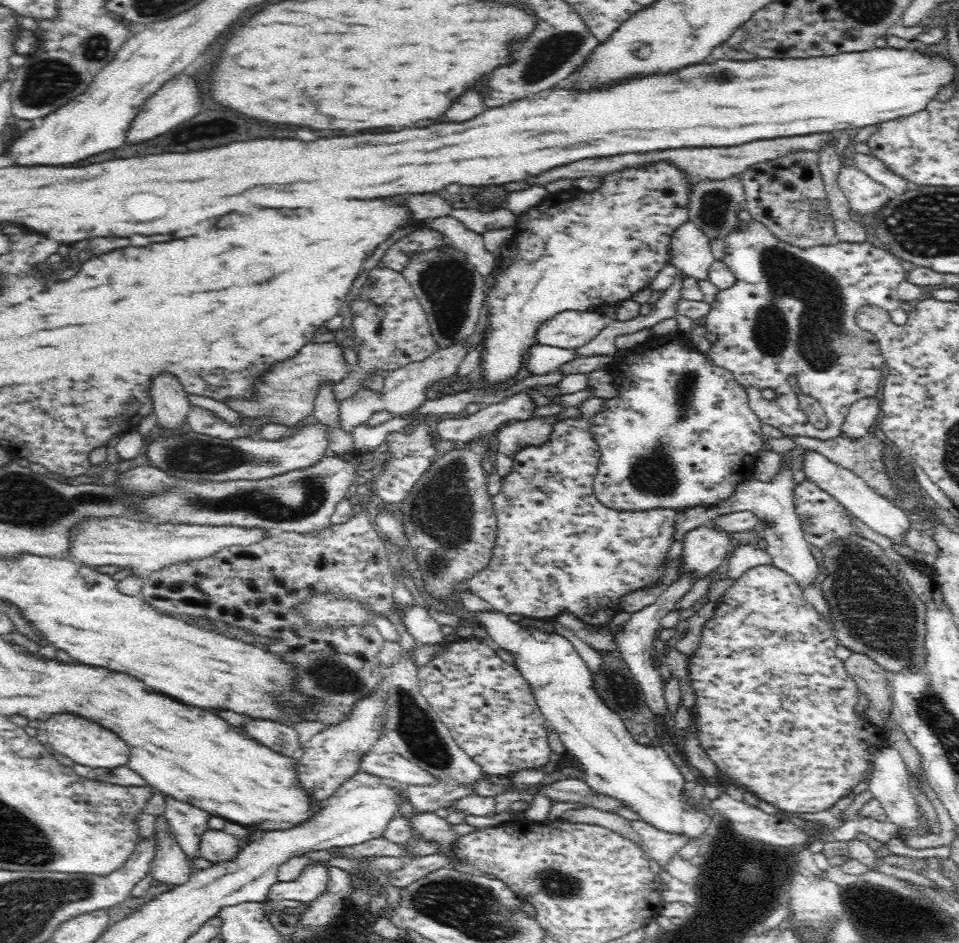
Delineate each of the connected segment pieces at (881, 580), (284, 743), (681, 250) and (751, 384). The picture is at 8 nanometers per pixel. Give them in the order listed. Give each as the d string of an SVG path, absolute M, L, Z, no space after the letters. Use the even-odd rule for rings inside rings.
M854 529L844 538L834 538L832 542L826 542L826 544L828 544L828 550L822 550L820 546L812 547L812 556L817 562L817 575L820 579L819 586L816 588L824 600L824 616L832 628L835 642L846 646L852 652L866 655L883 670L898 672L910 669L910 671L916 672L922 668L927 655L925 645L928 632L927 606L912 591L912 586L908 583L899 564L888 558L885 551L876 542L869 540L866 536L861 536Z
M251 714L242 715L242 730L250 734L250 738L266 746L272 747L272 750L278 750L288 756L297 756L300 748L296 731L280 723L274 718L260 718Z
M689 219L668 232L668 259L680 272L694 279L706 279L706 268L712 262L713 254L708 246L709 236Z
M755 219L744 220L738 229L741 221L722 238L726 248L722 262L732 273L732 283L718 288L714 300L706 303L704 314L698 318L699 325L708 330L710 339L710 348L704 353L700 352L702 362L728 372L732 380L744 389L746 403L760 422L775 426L784 435L805 434L816 438L836 436L837 426L850 403L858 398L874 397L883 374L884 360L875 334L870 330L864 332L856 322L855 312L862 305L874 305L884 309L894 324L904 324L906 312L902 309L896 288L899 282L906 279L906 267L890 251L868 241L792 246L778 240L768 227ZM850 332L858 340L866 340L866 348L858 348L858 356L846 356L838 354L840 350L830 350L838 346L842 334ZM792 376L804 394L822 404L826 420L836 422L836 426L814 426L808 422L806 414L798 408L796 396L792 394Z

